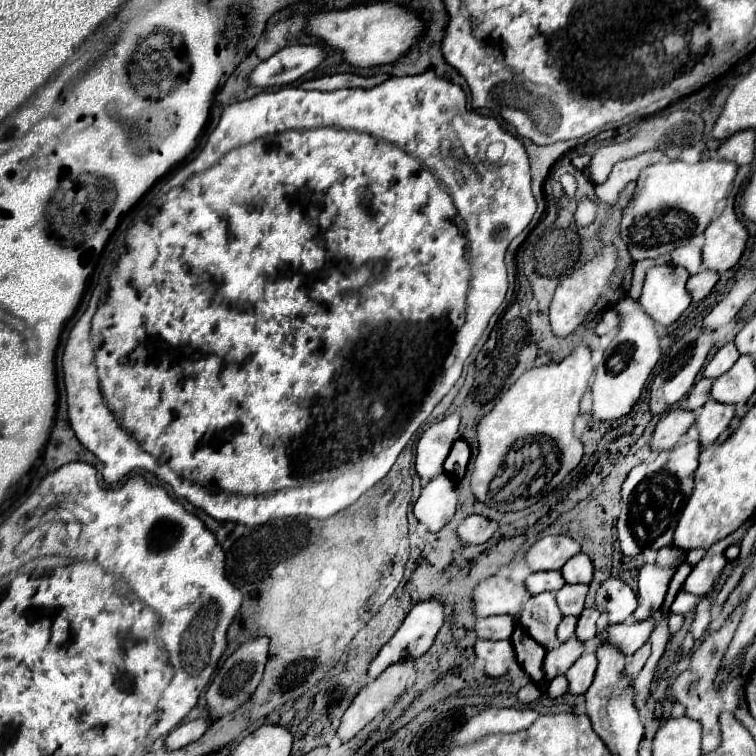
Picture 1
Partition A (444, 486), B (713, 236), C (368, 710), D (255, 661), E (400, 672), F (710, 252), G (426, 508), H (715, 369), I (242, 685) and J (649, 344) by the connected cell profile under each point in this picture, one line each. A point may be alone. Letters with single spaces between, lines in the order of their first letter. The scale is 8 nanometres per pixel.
A G
B F
C E
D I
H
J

